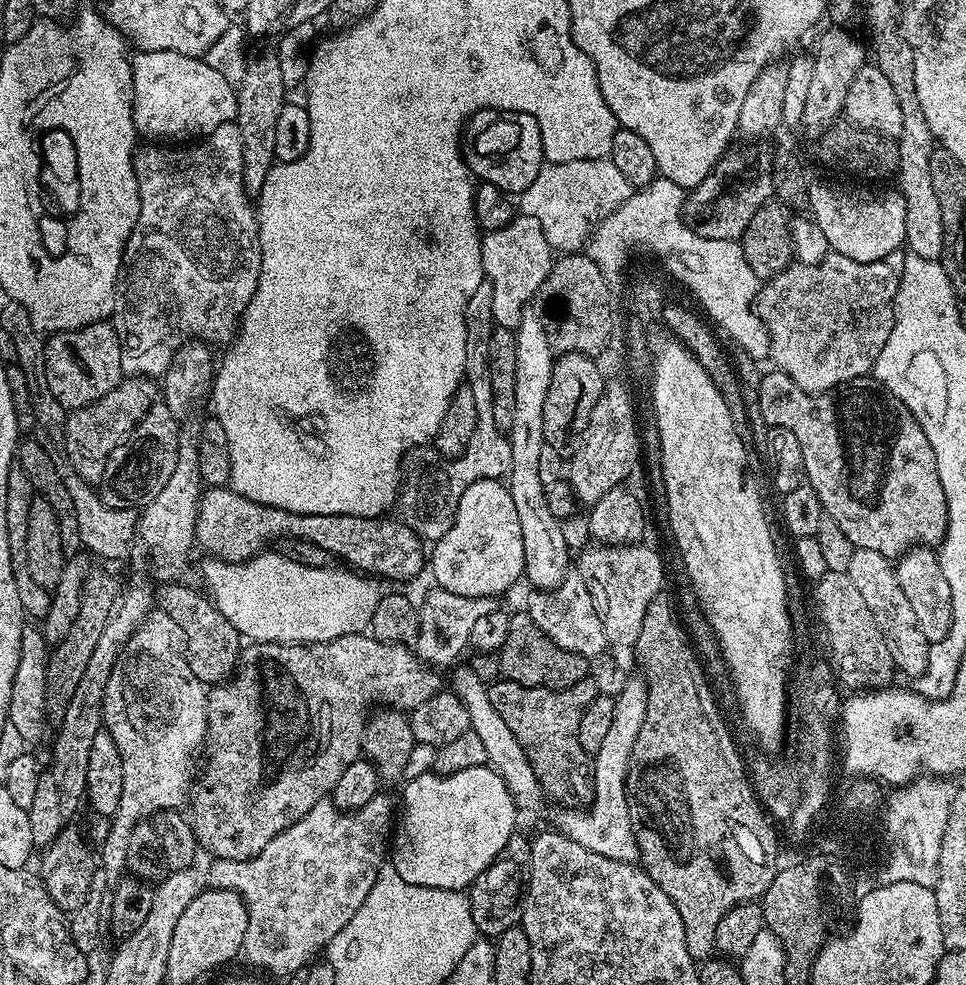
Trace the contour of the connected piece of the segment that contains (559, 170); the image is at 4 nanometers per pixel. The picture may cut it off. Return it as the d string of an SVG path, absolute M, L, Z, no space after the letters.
M609 157L546 162L534 182L519 195L518 210L521 215L537 219L553 249L576 252L587 243L595 225L630 198L633 191L632 184L619 173L618 166Z

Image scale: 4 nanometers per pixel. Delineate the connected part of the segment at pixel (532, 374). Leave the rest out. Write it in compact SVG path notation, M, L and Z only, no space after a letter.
M525 311L522 322L514 331L518 362L514 362L514 422L506 429L512 453L506 487L510 498L514 498L514 510L518 510L518 526L522 526L524 576L534 587L551 590L558 587L570 572L568 540L560 529L561 521L550 510L546 485L542 478L538 478L538 458L545 444L542 409L546 390L550 390L554 353L550 338L546 338L546 330L535 311Z

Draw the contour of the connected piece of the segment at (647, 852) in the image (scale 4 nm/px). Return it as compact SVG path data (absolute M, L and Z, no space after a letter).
M664 594L655 596L650 602L650 606L646 606L646 618L642 618L642 634L638 634L638 642L634 649L636 660L640 663L641 670L644 671L642 679L648 687L648 697L646 698L646 718L642 718L642 730L638 730L638 742L634 742L634 750L628 759L628 777L624 783L624 789L626 790L626 806L630 810L634 838L640 851L639 863L642 865L643 871L647 872L648 877L666 894L666 898L670 898L670 902L674 902L678 914L682 914L682 926L686 926L686 950L690 950L690 958L697 962L703 962L713 955L716 947L718 922L722 922L722 918L726 918L726 914L735 904L759 901L766 894L770 882L774 882L778 871L778 863L776 864L776 834L778 838L778 832L755 794L748 774L744 770L740 752L735 748L730 730L727 729L726 721L719 716L718 707L715 706L712 697L712 689L708 686L704 669L700 667L696 649L690 643L685 625L678 612L676 616L676 608L667 600L666 596Z

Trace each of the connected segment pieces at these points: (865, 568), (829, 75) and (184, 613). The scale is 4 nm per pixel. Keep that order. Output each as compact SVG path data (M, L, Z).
M857 548L850 558L847 574L850 582L854 582L854 587L862 594L866 606L870 606L870 614L874 614L874 622L878 622L878 630L882 630L882 638L886 638L886 650L890 650L890 658L896 664L896 672L899 675L909 676L909 678L921 676L928 665L929 642L926 634L922 634L922 626L918 626L918 617L915 616L914 609L910 607L906 594L902 594L902 588L898 586L893 561L887 560L882 554L878 554L878 550Z
M829 27L829 32L820 36L816 44L816 54L811 57L813 73L810 90L807 93L806 106L803 107L801 125L813 138L819 138L829 127L841 119L844 103L850 86L866 63L866 48L860 45L856 36L848 33L847 27Z
M168 584L161 592L159 589L158 608L170 618L174 618L180 628L188 665L190 670L194 670L194 678L198 678L206 686L215 686L225 683L237 671L238 661L242 656L242 637L216 609L215 603L205 593L204 596L184 584Z

